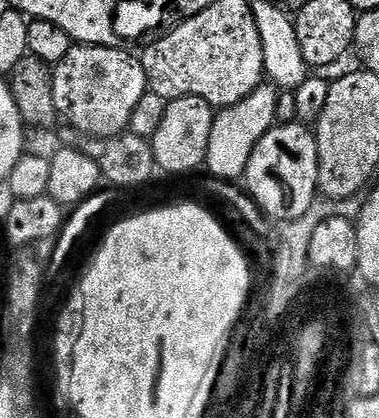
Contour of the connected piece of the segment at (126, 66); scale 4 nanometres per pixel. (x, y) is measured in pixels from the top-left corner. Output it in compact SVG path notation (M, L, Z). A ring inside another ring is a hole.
M47 19L30 20L27 47L29 56L55 67L55 107L64 120L65 117L69 120L66 122L72 128L90 137L116 137L118 133L128 130L135 106L147 92L145 72L140 60L129 54L132 52L109 49L106 45L75 44L63 27L47 23Z

